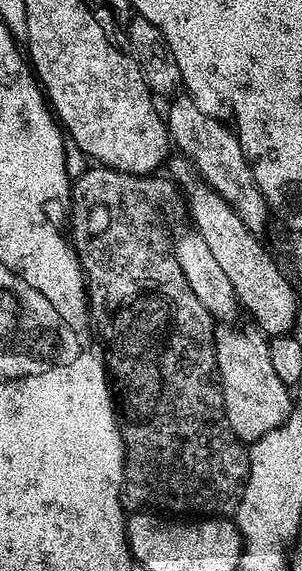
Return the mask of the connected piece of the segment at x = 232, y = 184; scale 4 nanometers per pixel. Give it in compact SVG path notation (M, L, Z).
M176 95L171 101L172 106L169 107L168 113L166 109L166 124L171 144L175 148L177 145L180 148L177 150L200 172L200 178L210 187L214 187L214 191L218 191L222 199L226 199L226 203L235 211L238 219L246 223L251 233L263 234L263 229L268 225L268 217L270 218L268 201L254 183L252 169L244 157L236 134L218 118L206 115L206 111L202 111L202 107L198 107L198 103L194 103L191 97Z

